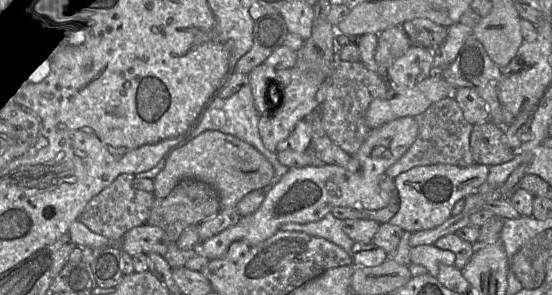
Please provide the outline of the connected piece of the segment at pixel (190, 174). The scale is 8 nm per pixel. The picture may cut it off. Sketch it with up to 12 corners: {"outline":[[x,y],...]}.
{"outline":[[207,130],[174,149],[155,198],[182,180],[211,185],[220,208],[267,187],[271,163],[252,145]]}

